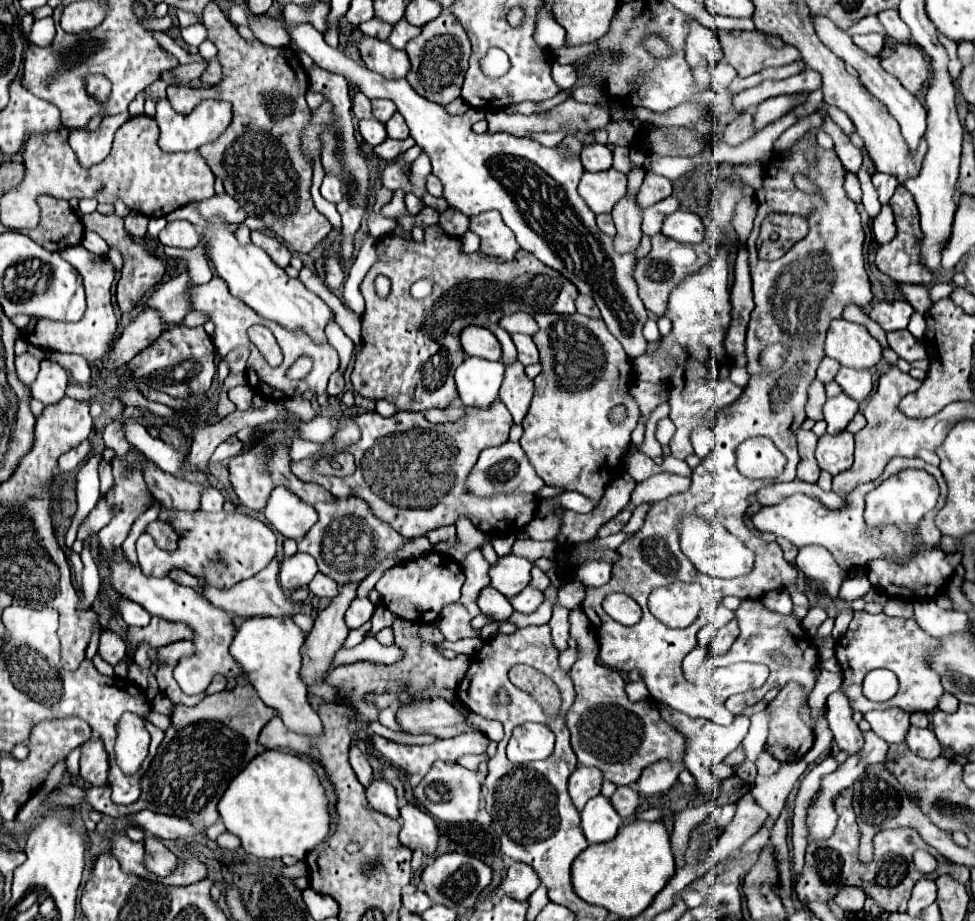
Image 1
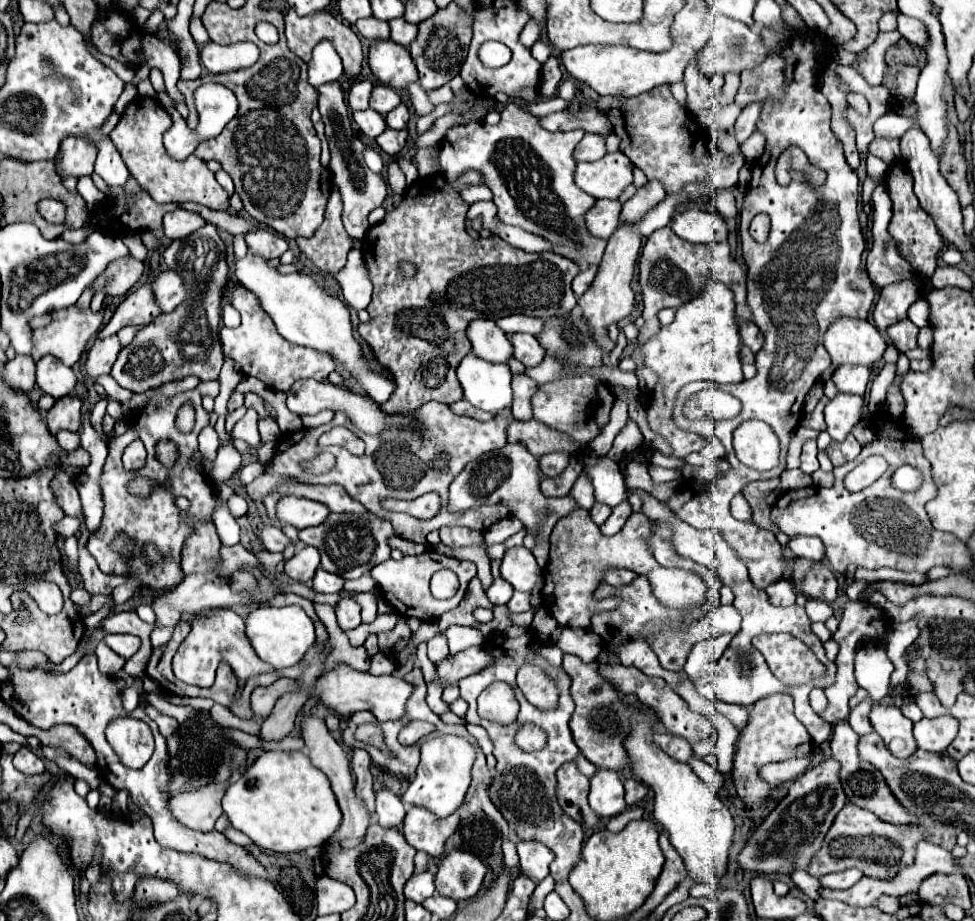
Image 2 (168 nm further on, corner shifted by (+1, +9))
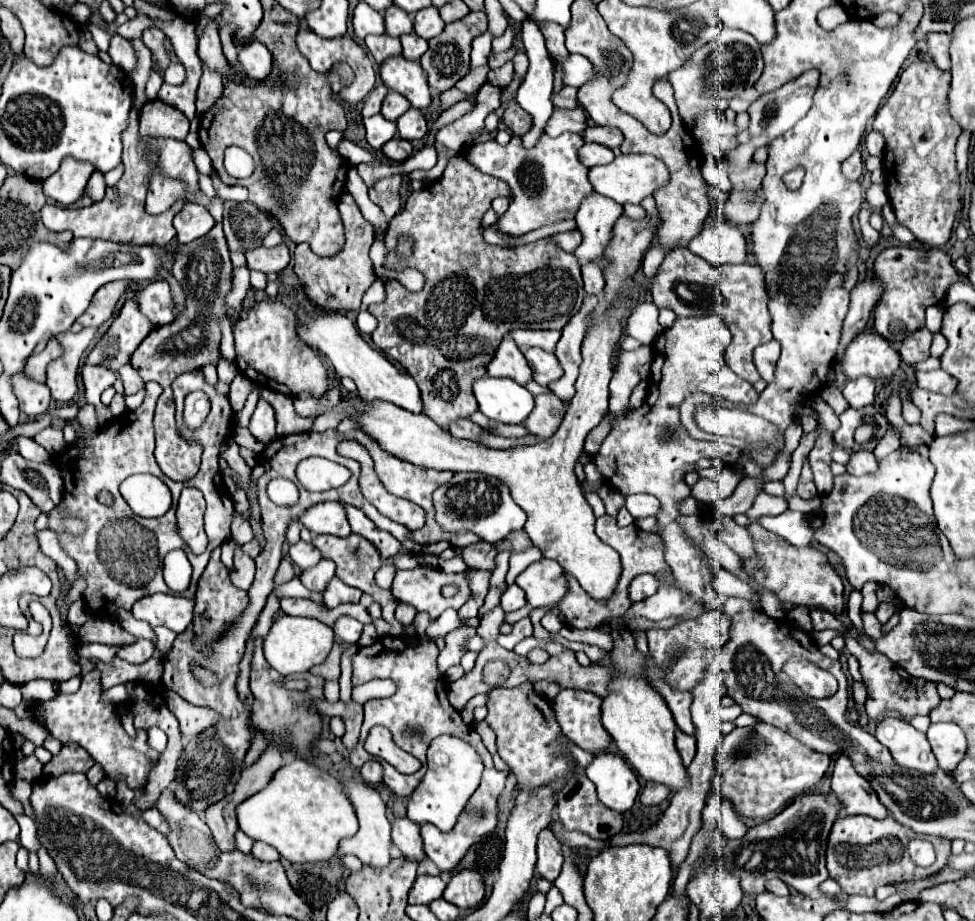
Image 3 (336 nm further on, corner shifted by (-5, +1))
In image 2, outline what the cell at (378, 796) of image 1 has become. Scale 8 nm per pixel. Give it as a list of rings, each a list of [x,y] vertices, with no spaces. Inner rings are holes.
[[[380,790],[376,792],[376,820],[380,826],[386,828],[400,828],[404,822],[404,806],[396,794],[390,790]]]

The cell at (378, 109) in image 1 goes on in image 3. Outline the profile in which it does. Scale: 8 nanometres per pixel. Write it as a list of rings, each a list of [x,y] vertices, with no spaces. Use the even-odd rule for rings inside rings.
[[[390,90],[390,92],[386,94],[386,98],[384,98],[384,102],[382,102],[380,114],[382,114],[386,120],[396,122],[396,118],[400,118],[408,108],[410,108],[410,102],[408,102],[404,96],[400,96],[398,92],[392,92],[392,90]]]

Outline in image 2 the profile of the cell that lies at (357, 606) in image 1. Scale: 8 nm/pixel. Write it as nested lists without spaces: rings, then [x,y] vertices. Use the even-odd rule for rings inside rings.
[[[344,598],[336,604],[336,618],[338,618],[338,626],[342,630],[352,630],[356,626],[360,626],[360,606],[350,600],[350,598]]]

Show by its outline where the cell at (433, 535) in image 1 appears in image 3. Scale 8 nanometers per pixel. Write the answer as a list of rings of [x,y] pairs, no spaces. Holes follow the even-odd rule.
[[[478,542],[474,546],[462,548],[462,558],[468,564],[468,568],[474,570],[494,570],[494,558],[496,558],[496,546],[488,542]]]

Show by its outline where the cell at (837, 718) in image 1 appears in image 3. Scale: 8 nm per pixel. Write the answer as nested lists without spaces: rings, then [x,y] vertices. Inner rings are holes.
[[[840,756],[832,772],[832,792],[846,806],[848,814],[866,814],[876,820],[890,816],[890,810],[878,800],[878,794],[866,778],[856,774],[852,760]]]

